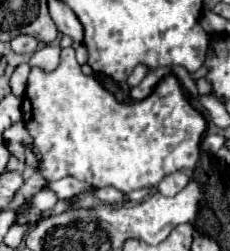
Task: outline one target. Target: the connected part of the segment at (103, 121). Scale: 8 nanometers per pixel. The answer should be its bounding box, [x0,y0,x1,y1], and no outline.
[21,46,207,192]

